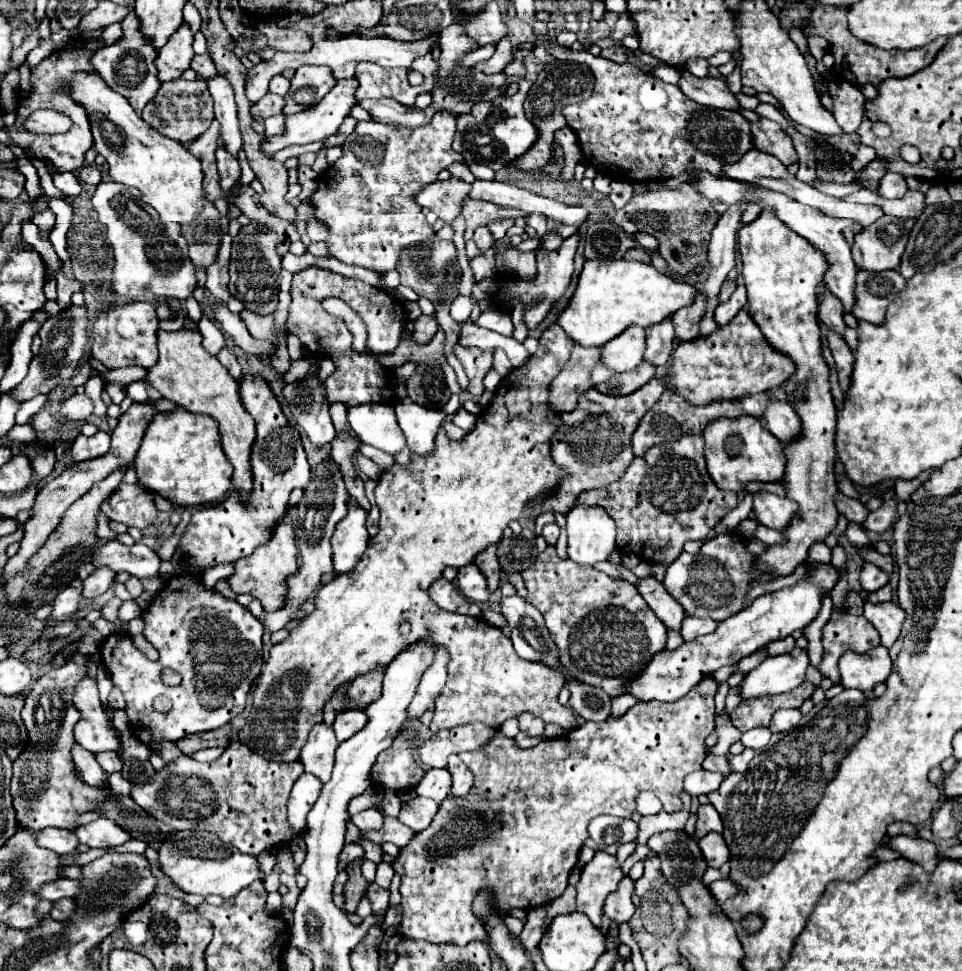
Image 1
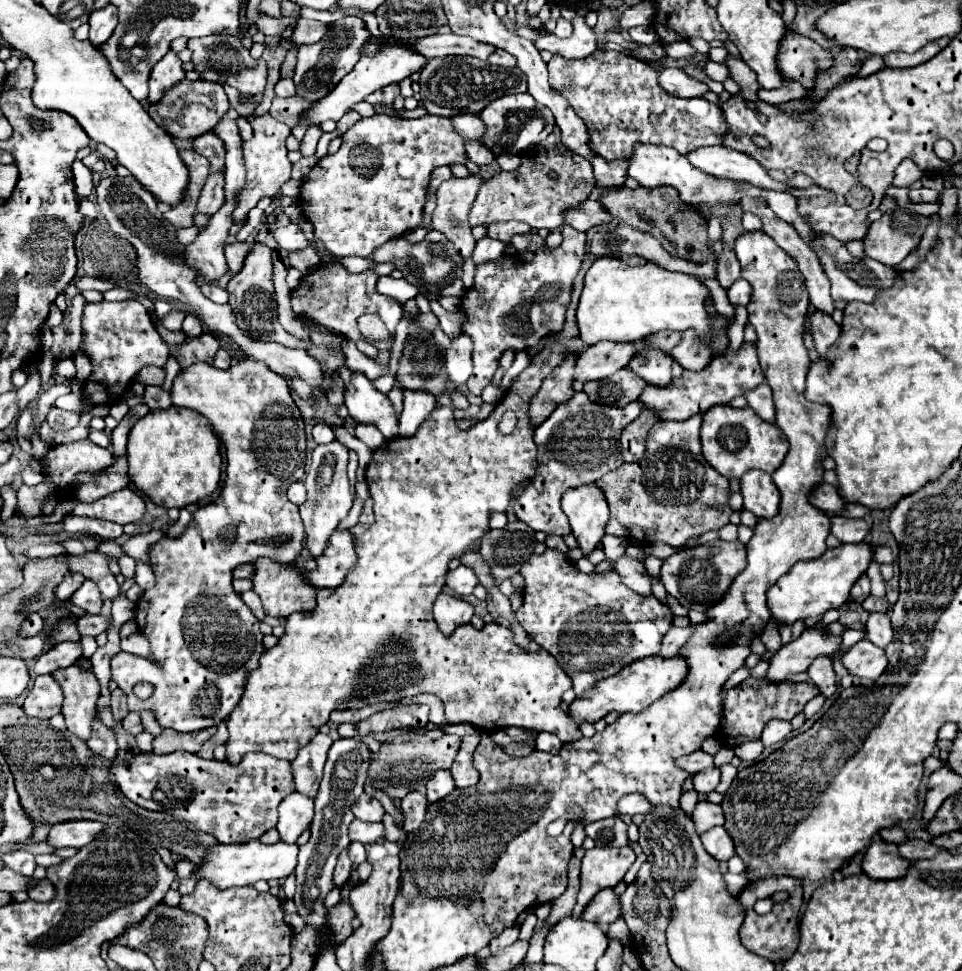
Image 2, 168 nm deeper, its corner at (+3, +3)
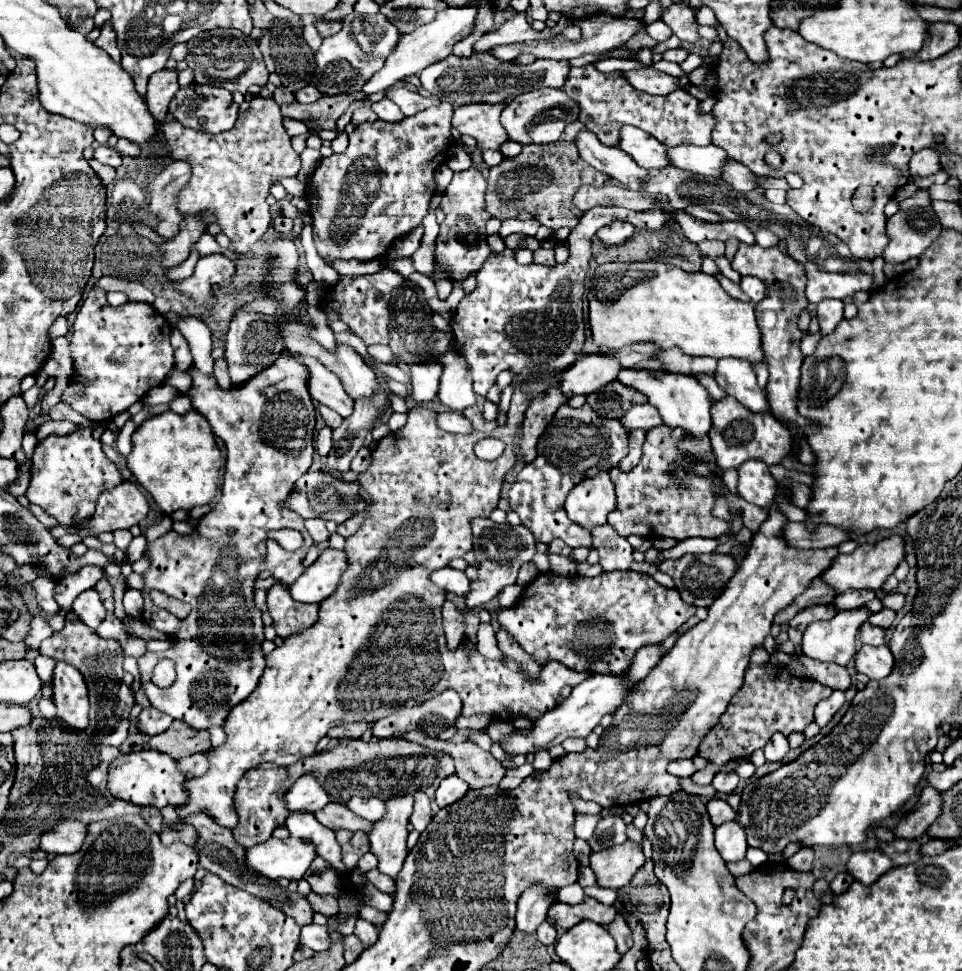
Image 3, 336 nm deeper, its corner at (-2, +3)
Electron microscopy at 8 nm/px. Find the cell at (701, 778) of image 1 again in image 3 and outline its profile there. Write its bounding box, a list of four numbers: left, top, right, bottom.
[712,772,740,796]

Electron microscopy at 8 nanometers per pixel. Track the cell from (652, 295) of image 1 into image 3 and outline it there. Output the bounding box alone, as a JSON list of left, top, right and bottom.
[588,262,764,364]

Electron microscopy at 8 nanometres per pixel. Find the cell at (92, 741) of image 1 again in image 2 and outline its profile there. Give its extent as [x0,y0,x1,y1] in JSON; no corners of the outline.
[53,664,101,742]

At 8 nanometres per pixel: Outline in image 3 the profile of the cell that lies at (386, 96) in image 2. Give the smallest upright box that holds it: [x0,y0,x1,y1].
[388,86,439,117]

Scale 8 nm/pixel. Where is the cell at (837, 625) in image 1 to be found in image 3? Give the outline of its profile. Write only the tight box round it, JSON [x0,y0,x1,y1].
[814,690,844,728]

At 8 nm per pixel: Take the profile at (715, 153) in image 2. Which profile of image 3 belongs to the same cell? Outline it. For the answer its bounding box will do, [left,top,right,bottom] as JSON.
[666,144,728,176]

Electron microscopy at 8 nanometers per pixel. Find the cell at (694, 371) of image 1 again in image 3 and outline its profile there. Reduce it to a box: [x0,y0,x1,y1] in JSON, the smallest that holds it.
[622,404,662,432]

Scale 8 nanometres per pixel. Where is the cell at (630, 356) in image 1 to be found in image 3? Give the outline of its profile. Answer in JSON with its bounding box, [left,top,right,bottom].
[560,354,620,396]

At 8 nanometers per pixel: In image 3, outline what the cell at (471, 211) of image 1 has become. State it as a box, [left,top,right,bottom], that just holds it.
[486,120,608,228]

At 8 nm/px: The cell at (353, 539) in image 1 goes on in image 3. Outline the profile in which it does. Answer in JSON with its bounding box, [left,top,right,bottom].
[290,548,346,602]

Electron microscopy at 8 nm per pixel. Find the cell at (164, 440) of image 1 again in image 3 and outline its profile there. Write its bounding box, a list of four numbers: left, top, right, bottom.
[128,410,222,514]

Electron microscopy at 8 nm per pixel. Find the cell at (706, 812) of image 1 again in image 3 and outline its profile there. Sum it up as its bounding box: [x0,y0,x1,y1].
[708,798,736,826]

